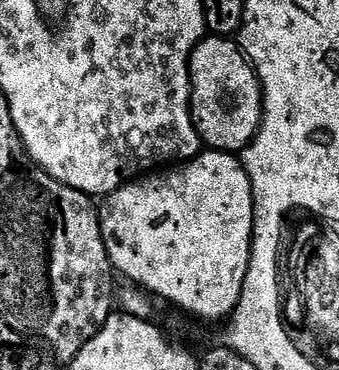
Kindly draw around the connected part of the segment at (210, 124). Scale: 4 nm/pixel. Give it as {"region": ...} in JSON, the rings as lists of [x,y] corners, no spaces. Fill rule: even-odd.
{"region":[[[209,34],[189,53],[189,79],[195,83],[193,109],[202,145],[214,152],[240,154],[261,127],[261,86],[252,64],[232,39]]]}

